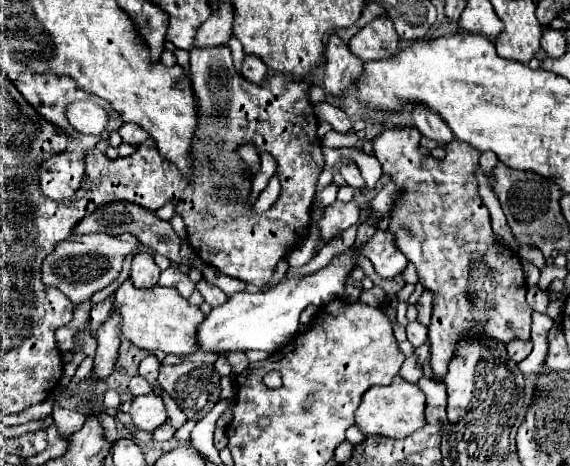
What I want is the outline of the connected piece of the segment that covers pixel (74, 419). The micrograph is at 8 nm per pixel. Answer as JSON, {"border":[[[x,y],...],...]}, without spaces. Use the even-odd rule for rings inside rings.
{"border":[[[60,388],[58,391],[55,391],[53,395],[55,404],[53,406],[52,418],[54,420],[54,424],[56,424],[56,428],[58,428],[58,434],[60,434],[62,438],[66,438],[66,436],[74,434],[76,430],[80,430],[80,426],[84,424],[86,414],[60,408],[58,406],[58,402],[61,396],[62,389]]]}

